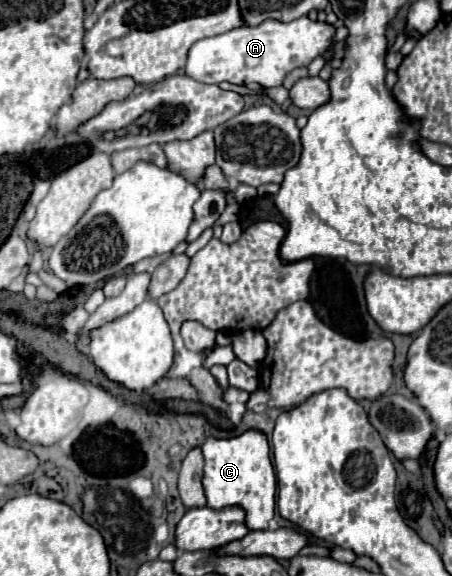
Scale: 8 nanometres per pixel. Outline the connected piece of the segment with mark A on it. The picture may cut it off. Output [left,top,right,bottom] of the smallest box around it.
[187,16,335,88]

